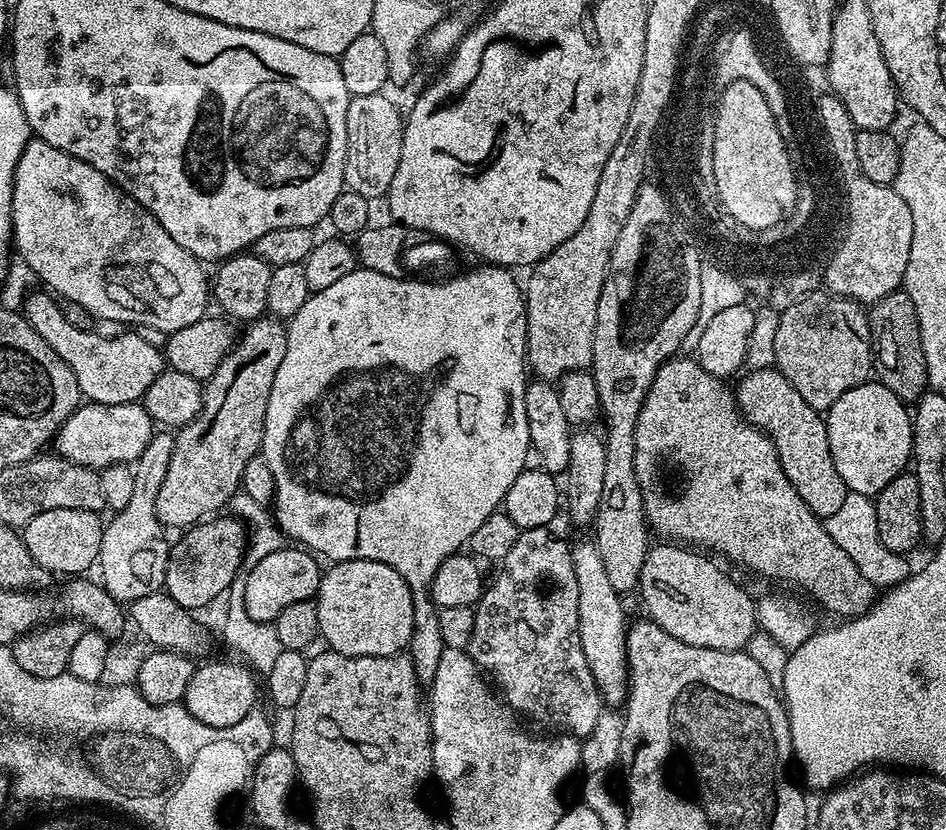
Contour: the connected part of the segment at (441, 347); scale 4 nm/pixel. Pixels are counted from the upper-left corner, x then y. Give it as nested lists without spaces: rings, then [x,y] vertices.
[[[503,266],[480,267],[484,268],[464,272],[445,284],[423,284],[420,280],[404,280],[400,276],[357,270],[334,282],[334,286],[326,286],[326,290],[313,292],[306,306],[287,321],[288,349],[282,358],[282,366],[278,366],[276,371],[264,419],[262,452],[272,470],[272,481],[276,483],[274,517],[280,531],[289,541],[299,542],[325,561],[377,560],[388,564],[407,582],[418,613],[407,651],[414,662],[416,677],[424,686],[431,685],[434,674],[438,674],[438,658],[442,658],[445,649],[442,630],[438,630],[437,609],[430,595],[432,580],[440,564],[448,556],[459,553],[463,549],[460,547],[471,541],[474,530],[478,530],[488,515],[503,505],[514,478],[525,471],[524,459],[530,456],[524,401],[528,342],[528,316],[524,313],[526,296],[521,285],[520,288],[516,285],[512,277],[515,275],[509,269]]]

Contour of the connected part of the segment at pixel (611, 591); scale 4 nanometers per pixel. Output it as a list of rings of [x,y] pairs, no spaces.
[[[591,539],[571,545],[574,574],[578,578],[578,614],[580,641],[586,662],[594,674],[594,682],[605,705],[623,705],[628,699],[630,675],[628,669],[628,634],[626,616],[619,605],[621,593],[613,588],[606,576],[602,554]]]

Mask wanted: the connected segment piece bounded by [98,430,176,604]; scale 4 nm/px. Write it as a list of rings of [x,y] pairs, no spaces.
[[[160,430],[153,435],[131,469],[128,504],[112,516],[112,521],[107,521],[102,534],[98,557],[98,569],[102,572],[100,582],[119,604],[131,604],[138,598],[153,596],[163,589],[170,540],[164,537],[165,525],[156,516],[156,499],[158,490],[162,490],[162,482],[166,482],[175,446],[176,437],[171,431]]]

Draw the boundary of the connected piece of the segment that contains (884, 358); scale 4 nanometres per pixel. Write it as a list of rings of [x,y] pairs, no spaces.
[[[897,290],[886,294],[877,304],[871,305],[873,323],[878,324],[876,329],[876,351],[872,356],[874,361],[874,376],[879,383],[886,386],[886,390],[894,390],[898,398],[905,402],[915,402],[924,395],[928,388],[928,375],[926,374],[926,354],[922,354],[922,338],[918,326],[918,314],[914,310],[914,302],[904,291]]]

